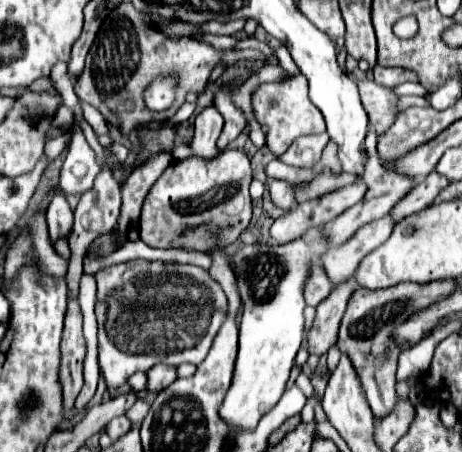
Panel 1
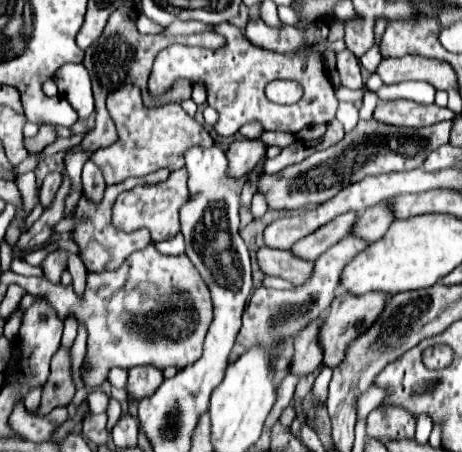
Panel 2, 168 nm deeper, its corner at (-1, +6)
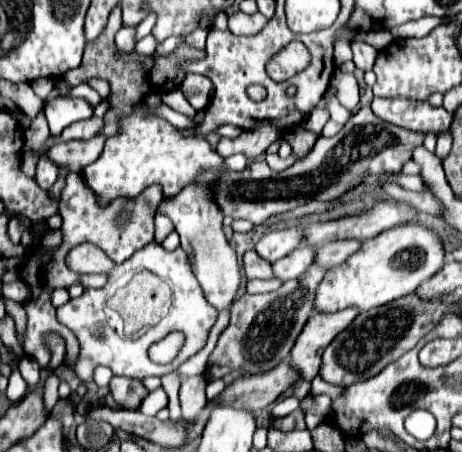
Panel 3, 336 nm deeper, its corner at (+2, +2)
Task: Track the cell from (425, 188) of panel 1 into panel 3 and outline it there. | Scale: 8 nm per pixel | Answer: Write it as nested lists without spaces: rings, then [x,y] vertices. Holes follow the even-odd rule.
[[[338,240],[338,242],[330,242],[324,244],[322,248],[316,250],[316,258],[314,262],[322,268],[334,268],[338,264],[342,264],[348,256],[352,256],[362,244],[356,240]]]

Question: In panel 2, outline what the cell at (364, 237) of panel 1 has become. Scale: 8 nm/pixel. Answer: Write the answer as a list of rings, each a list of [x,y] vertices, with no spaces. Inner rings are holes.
[[[349,234],[347,238],[343,238],[339,244],[331,246],[323,256],[319,256],[315,260],[315,272],[313,272],[311,280],[307,284],[299,286],[297,290],[289,292],[289,290],[271,290],[271,288],[263,288],[263,286],[257,288],[251,296],[247,310],[243,312],[243,326],[237,334],[237,342],[233,346],[229,360],[235,360],[243,352],[247,352],[247,346],[255,344],[255,340],[271,340],[271,336],[293,336],[299,332],[299,328],[305,328],[311,320],[315,320],[315,316],[325,314],[335,298],[343,268],[367,246],[369,246],[367,240],[363,240],[355,234]]]

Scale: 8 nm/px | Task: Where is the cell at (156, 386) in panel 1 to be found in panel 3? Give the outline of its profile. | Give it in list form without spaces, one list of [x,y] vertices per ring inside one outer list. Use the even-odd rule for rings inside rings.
[[[114,376],[110,380],[110,394],[114,396],[114,400],[124,406],[126,410],[138,410],[140,402],[144,400],[144,396],[148,394],[148,390],[142,386],[140,380],[132,380],[132,378],[122,378],[122,376]]]

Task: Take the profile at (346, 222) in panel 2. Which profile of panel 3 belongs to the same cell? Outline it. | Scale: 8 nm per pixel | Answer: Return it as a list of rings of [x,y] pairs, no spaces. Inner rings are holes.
[[[298,246],[288,256],[274,262],[272,270],[274,270],[274,276],[278,280],[286,282],[286,280],[292,280],[292,278],[300,278],[312,262],[314,262],[314,250],[310,246]]]

